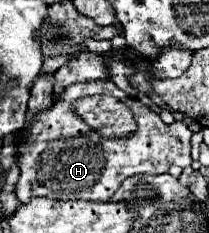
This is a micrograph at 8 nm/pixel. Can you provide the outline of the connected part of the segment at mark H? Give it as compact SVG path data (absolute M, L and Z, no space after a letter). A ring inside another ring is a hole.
M97 80L97 82L85 82L85 84L73 84L65 88L61 98L45 112L41 112L33 126L27 130L27 134L19 134L19 166L21 166L21 178L17 182L17 198L21 204L31 202L33 198L47 196L57 200L109 200L121 182L129 176L137 174L165 174L171 166L187 168L191 166L191 136L193 132L183 122L173 122L167 126L155 112L151 112L147 106L143 106L139 100L125 96L111 80ZM89 94L113 94L125 102L131 112L135 114L135 122L139 130L131 138L103 138L97 132L93 132L73 110L71 104L79 98L85 98Z

